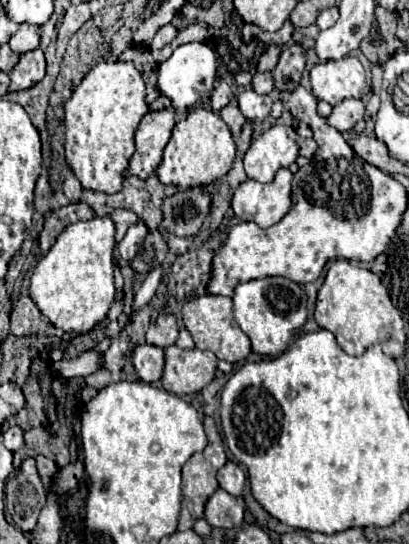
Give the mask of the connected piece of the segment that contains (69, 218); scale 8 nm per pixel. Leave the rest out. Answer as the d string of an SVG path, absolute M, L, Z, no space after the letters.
M73 202L73 204L67 204L59 210L53 210L47 218L45 218L45 224L41 228L41 234L39 234L39 244L41 244L41 254L47 254L49 248L55 244L57 236L69 226L69 224L75 224L79 220L91 220L95 218L95 212L89 204L83 204L83 202Z

